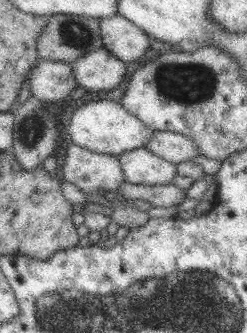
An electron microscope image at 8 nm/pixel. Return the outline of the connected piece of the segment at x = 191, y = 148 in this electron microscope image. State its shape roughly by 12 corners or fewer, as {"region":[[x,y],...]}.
{"region":[[155,131],[144,149],[173,164],[199,155],[188,137]]}

